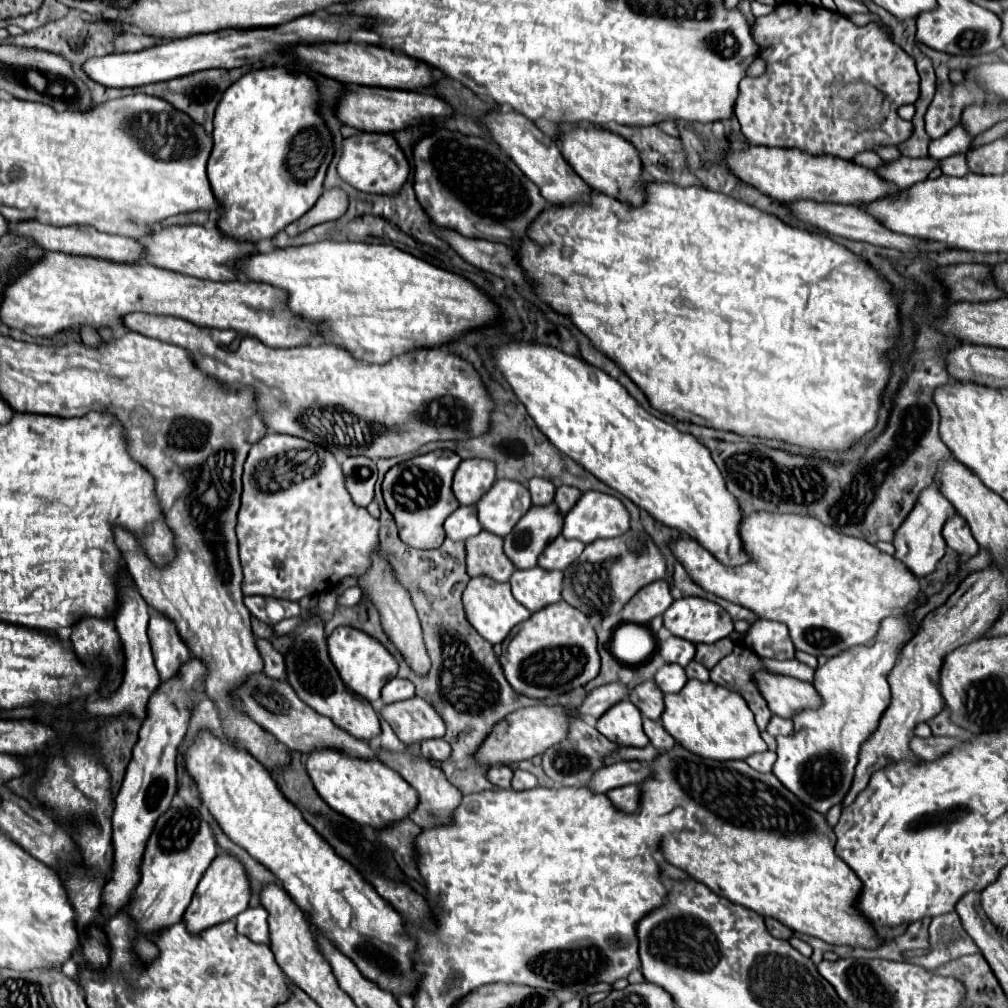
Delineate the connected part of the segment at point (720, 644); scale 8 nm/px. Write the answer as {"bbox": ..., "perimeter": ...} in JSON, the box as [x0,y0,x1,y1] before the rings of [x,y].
{"bbox":[694,637,734,669],"perimeter":[[[730,637],[720,639],[720,641],[712,643],[712,645],[700,643],[700,645],[696,645],[696,657],[694,657],[694,659],[696,659],[698,663],[706,665],[708,669],[712,669],[720,659],[724,659],[726,655],[730,655],[732,649],[734,649],[734,641],[732,641]]]}

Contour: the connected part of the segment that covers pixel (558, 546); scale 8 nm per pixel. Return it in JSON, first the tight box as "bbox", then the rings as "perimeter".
{"bbox":[538,537,584,571],"perimeter":[[[556,537],[544,553],[538,557],[538,565],[542,569],[560,569],[564,571],[570,563],[574,563],[580,553],[584,551],[584,543],[576,539],[566,539],[566,537]]]}

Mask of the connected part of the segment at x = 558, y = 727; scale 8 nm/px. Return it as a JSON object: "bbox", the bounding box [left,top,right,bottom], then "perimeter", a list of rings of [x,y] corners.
{"bbox":[474,707,568,765],"perimeter":[[[524,707],[514,713],[510,713],[506,719],[494,725],[492,733],[482,741],[478,751],[474,753],[476,763],[480,765],[510,765],[520,763],[524,759],[532,759],[534,755],[542,755],[548,747],[560,743],[566,737],[568,731],[568,715],[562,707]]]}

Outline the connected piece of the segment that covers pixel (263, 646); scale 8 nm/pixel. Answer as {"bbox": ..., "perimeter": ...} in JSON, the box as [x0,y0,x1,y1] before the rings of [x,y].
{"bbox":[256,637,286,679],"perimeter":[[[256,637],[256,647],[264,661],[264,673],[276,679],[286,679],[286,667],[284,667],[282,653],[276,651],[268,639],[260,639],[260,637]]]}

